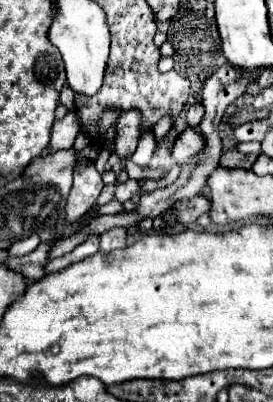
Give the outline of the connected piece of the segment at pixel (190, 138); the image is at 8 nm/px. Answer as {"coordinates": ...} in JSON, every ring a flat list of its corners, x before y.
{"coordinates":[[186,128,186,130,178,136,178,140,176,140,176,144,174,144,174,148,172,148,172,156,176,158,176,162,178,162,180,166,188,166,204,148,206,148,204,138,202,138,196,130]]}

